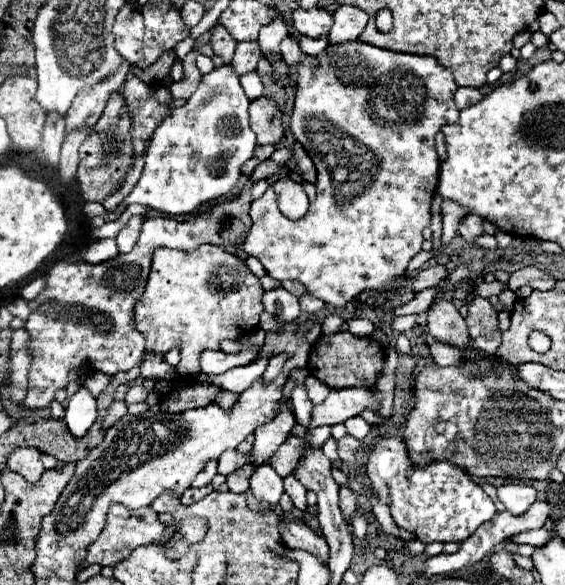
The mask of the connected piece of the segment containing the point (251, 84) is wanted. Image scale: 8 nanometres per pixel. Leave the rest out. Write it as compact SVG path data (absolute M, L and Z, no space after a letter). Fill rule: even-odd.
M257 72L243 74L241 76L241 86L243 86L243 90L245 90L249 100L257 100L261 96L261 92L263 92L263 82L261 82Z

